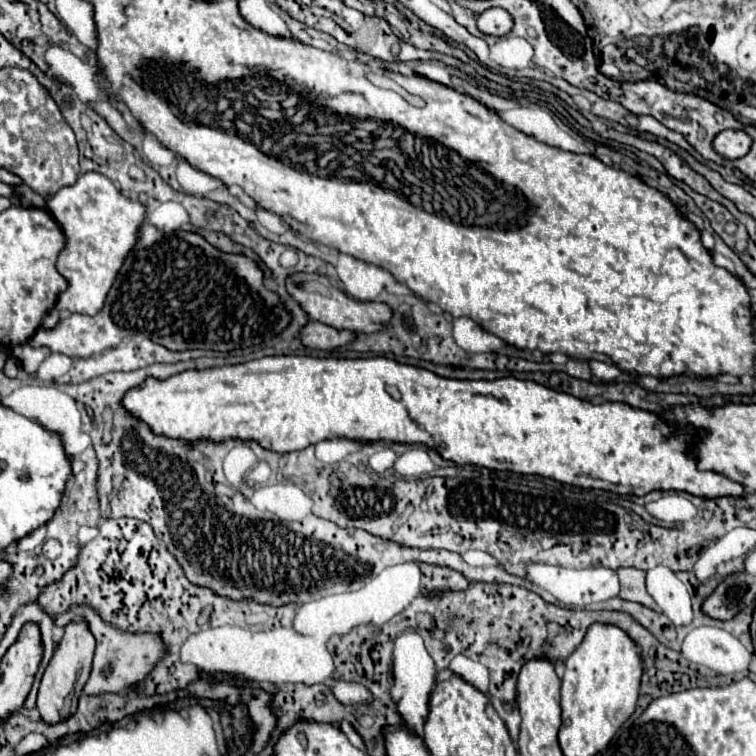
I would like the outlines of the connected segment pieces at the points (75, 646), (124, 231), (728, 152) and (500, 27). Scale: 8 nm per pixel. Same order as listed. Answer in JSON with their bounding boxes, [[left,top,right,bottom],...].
[[38,620,96,724],[46,172,146,316],[712,130,752,160],[478,8,512,36]]

